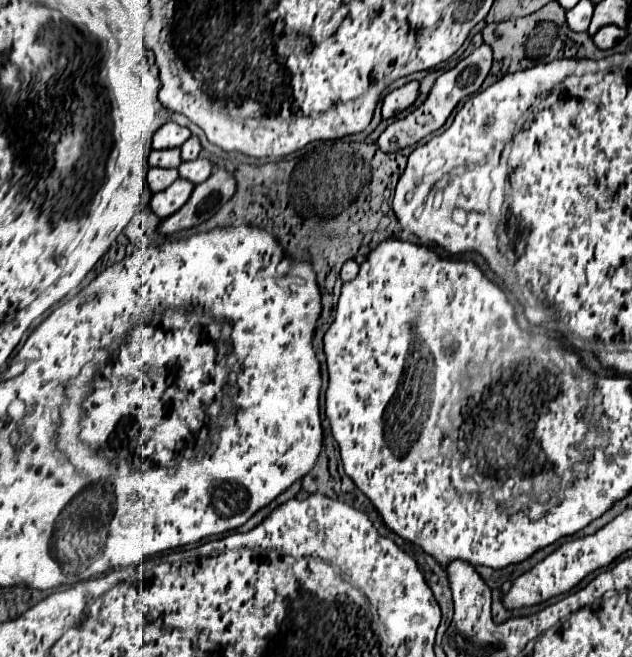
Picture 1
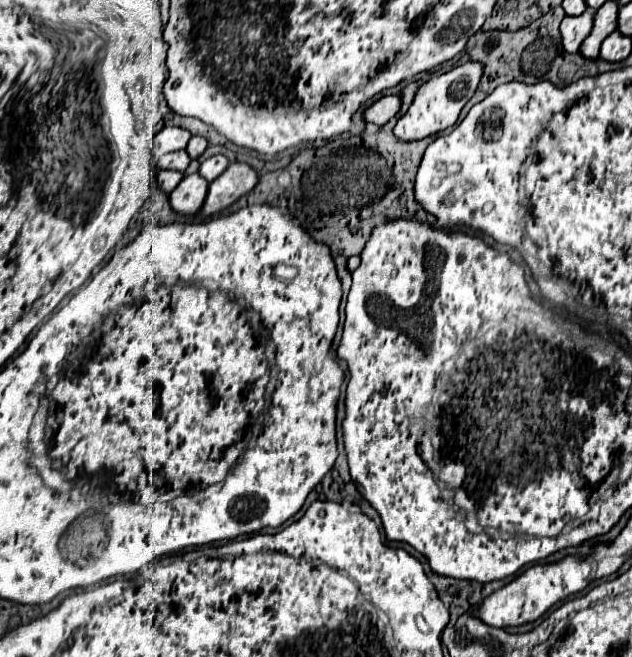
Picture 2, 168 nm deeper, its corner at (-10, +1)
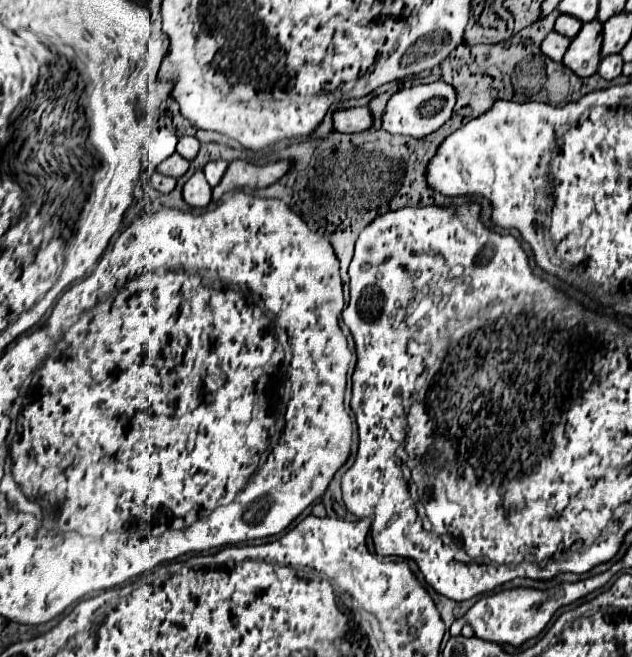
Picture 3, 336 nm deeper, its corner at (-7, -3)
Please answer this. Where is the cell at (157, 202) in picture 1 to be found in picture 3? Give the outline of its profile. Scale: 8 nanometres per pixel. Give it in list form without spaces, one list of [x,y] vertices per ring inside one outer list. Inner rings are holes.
[[[199,170],[195,172],[185,188],[183,188],[183,198],[191,208],[205,208],[211,202],[211,186],[205,180],[205,174]]]

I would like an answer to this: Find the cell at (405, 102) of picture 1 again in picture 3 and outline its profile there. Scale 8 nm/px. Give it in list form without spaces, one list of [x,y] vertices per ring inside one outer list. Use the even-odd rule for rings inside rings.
[[[345,108],[333,112],[333,130],[335,132],[363,132],[371,126],[371,114],[369,108]]]

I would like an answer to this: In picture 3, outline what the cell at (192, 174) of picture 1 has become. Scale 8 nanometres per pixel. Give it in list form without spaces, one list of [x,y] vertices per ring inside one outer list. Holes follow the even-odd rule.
[[[215,160],[215,162],[209,162],[209,164],[203,168],[203,172],[205,172],[205,176],[207,176],[207,182],[209,182],[211,188],[215,188],[215,186],[221,182],[227,166],[229,166],[229,162],[225,162],[225,160]]]

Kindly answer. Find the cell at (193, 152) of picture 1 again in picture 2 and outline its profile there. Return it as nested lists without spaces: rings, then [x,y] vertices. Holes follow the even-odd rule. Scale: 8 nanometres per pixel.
[[[192,136],[186,146],[186,152],[190,154],[190,158],[198,158],[206,150],[206,146],[208,146],[208,142],[202,136]]]

